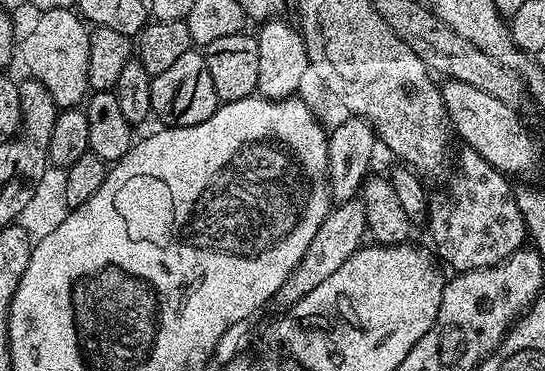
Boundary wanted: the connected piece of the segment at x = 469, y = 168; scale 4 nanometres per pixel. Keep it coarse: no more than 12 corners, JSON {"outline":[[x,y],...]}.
{"outline":[[462,150],[427,210],[457,273],[500,265],[527,241],[510,178]]}

